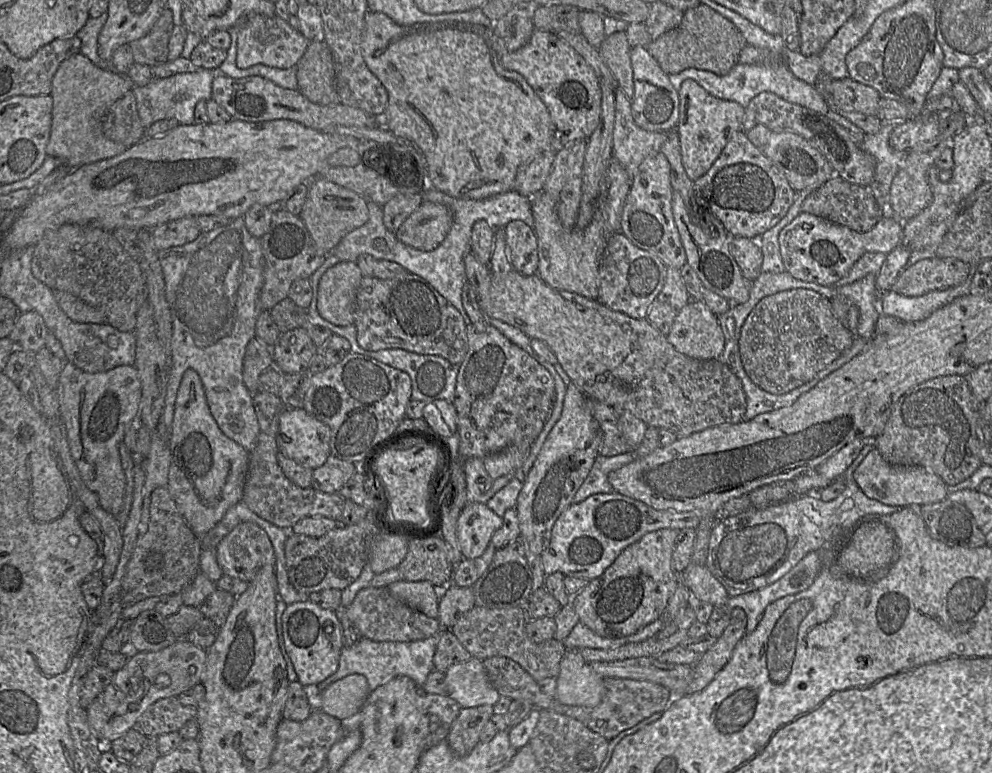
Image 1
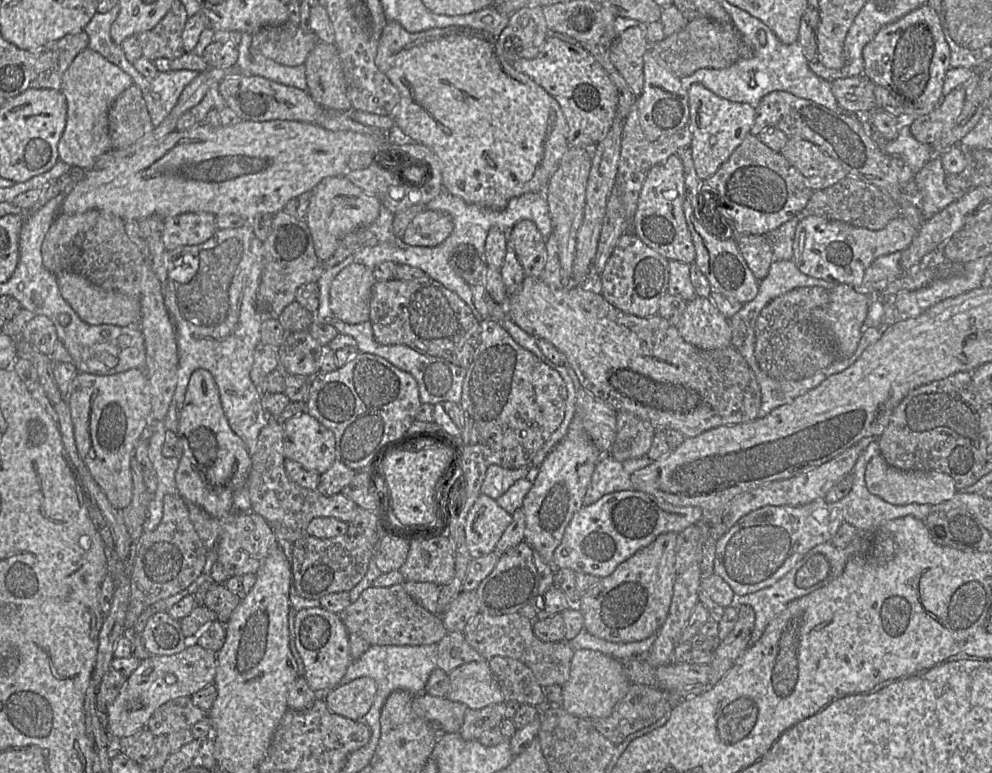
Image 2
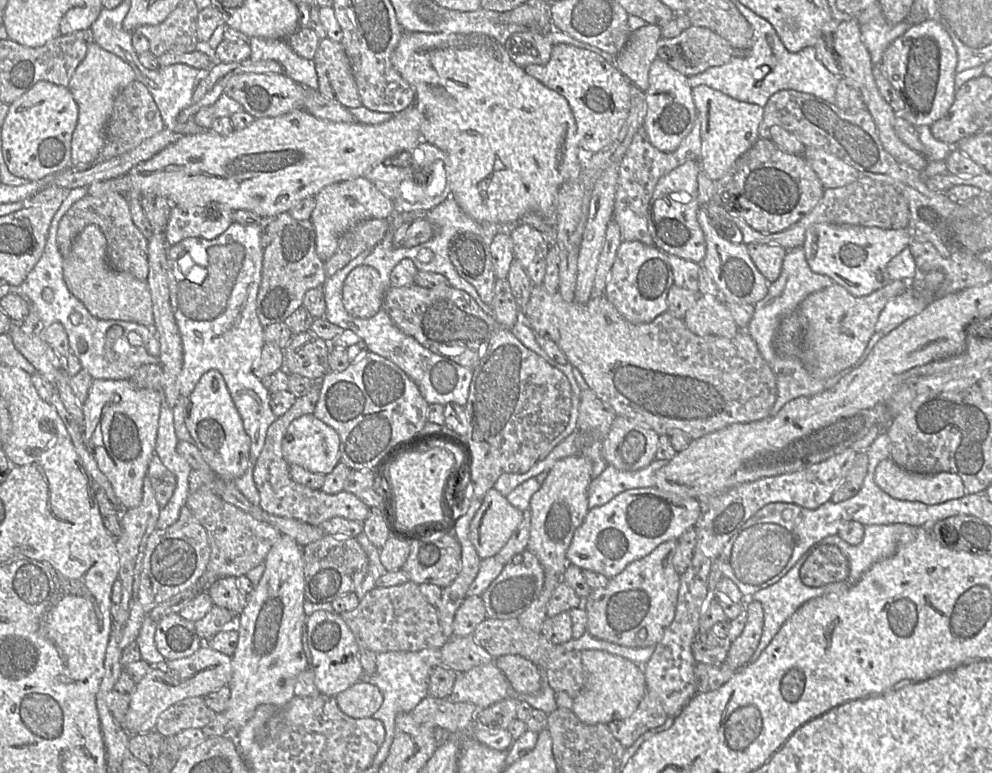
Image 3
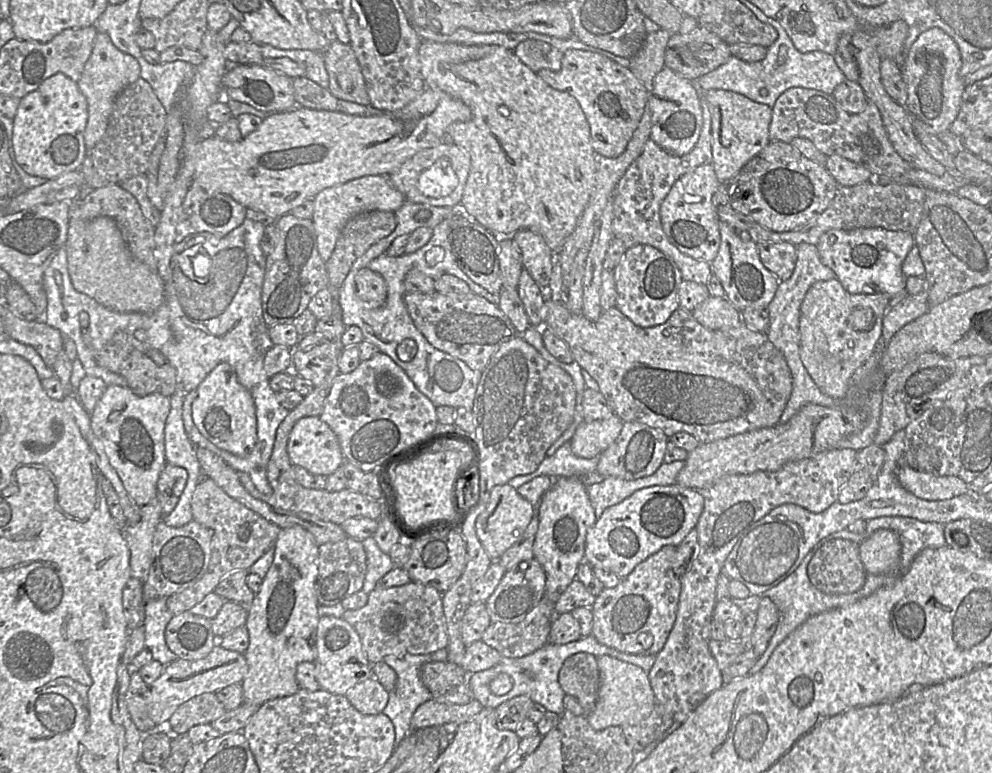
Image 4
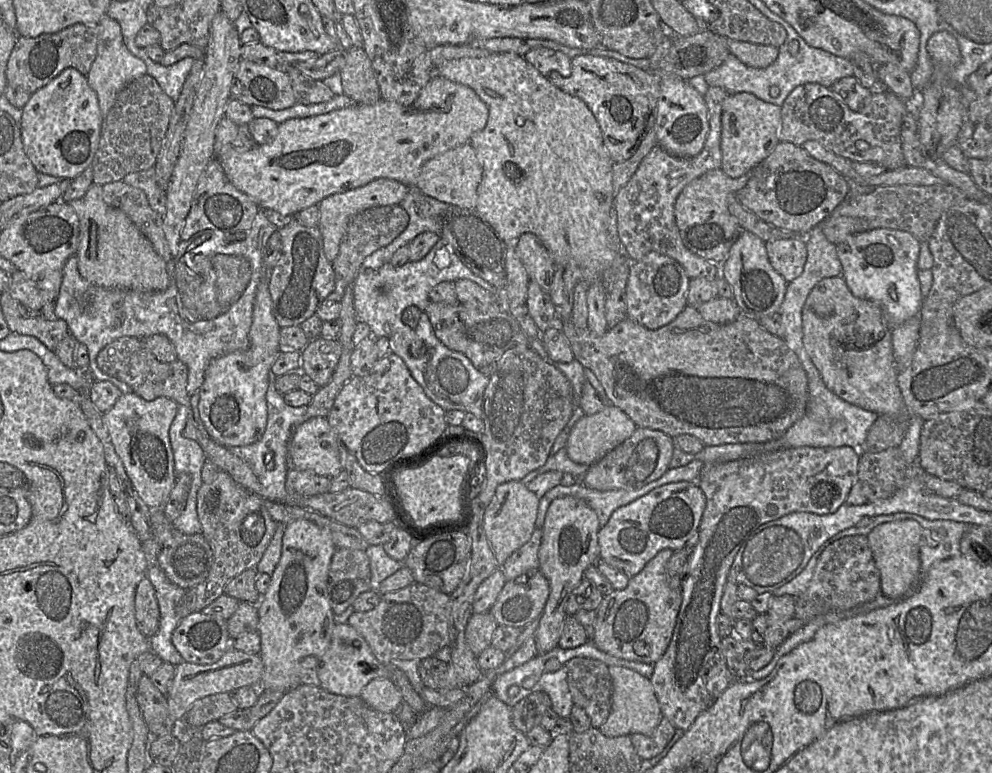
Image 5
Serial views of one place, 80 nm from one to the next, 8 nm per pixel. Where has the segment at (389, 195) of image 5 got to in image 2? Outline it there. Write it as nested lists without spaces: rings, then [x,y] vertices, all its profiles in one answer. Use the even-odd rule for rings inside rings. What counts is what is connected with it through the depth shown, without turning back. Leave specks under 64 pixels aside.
[[[345,176],[324,178],[311,192],[304,221],[313,240],[316,256],[320,261],[328,260],[336,251],[340,240],[347,234],[373,223],[382,207],[374,196],[350,182]]]

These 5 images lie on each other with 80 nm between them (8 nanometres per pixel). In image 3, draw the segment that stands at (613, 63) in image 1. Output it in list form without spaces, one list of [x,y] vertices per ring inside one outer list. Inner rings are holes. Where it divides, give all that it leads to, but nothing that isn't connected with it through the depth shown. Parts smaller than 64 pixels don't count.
[[[646,25],[631,32],[624,48],[616,55],[616,67],[640,91],[649,87],[649,70],[652,62],[658,58],[658,41],[662,38],[661,28],[657,25]]]

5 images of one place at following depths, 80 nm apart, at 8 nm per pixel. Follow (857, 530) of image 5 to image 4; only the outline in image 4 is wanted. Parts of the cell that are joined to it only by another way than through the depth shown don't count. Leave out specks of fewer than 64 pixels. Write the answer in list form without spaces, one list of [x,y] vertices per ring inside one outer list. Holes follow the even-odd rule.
[[[886,516],[870,519],[863,533],[854,533],[847,529],[835,532],[822,539],[822,544],[834,539],[845,539],[861,544],[879,529],[888,529],[899,535],[901,542],[901,570],[907,569],[920,551],[927,547],[947,546],[942,523],[922,522],[903,516]]]

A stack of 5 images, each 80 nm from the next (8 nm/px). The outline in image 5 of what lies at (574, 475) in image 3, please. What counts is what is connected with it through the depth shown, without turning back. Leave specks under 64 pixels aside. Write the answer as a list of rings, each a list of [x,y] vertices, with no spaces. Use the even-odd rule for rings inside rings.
[[[564,496],[554,499],[546,512],[542,540],[538,551],[539,570],[549,582],[549,597],[539,617],[535,632],[537,655],[545,654],[558,646],[565,617],[565,603],[584,578],[584,571],[599,560],[599,518],[582,499]]]

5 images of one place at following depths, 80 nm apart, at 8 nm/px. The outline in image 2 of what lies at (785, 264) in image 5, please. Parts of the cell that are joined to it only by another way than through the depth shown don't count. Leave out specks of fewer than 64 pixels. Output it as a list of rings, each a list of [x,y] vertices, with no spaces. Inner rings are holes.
[[[743,235],[735,241],[755,278],[758,281],[765,278],[774,262],[772,247],[766,236]]]

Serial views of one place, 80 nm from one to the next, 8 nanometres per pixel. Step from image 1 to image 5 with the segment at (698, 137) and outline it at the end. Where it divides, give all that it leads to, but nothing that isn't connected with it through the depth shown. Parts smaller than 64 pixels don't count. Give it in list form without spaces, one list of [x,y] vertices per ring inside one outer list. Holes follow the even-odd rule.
[[[752,93],[728,94],[722,105],[720,169],[731,178],[739,178],[763,161],[780,142],[781,106],[765,102]]]

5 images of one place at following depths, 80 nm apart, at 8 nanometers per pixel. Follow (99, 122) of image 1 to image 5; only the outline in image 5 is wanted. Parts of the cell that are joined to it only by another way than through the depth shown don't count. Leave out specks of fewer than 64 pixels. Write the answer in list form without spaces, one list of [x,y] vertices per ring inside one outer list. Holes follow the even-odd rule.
[[[104,14],[99,21],[100,33],[97,42],[97,55],[86,75],[89,86],[96,92],[103,118],[111,110],[119,91],[133,80],[146,74],[145,63],[133,55],[123,42],[119,23]]]

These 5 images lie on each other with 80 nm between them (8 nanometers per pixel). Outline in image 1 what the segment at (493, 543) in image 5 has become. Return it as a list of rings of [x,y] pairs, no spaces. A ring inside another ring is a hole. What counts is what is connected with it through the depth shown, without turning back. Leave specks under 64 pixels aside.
[[[467,503],[457,520],[457,539],[465,559],[481,556],[503,519],[486,504]]]

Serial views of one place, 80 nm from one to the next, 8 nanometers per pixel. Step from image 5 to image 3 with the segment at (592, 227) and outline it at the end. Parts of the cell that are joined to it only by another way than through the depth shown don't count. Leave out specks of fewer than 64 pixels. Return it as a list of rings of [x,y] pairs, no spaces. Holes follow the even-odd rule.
[[[404,31],[391,60],[394,68],[415,91],[414,105],[423,114],[421,126],[423,141],[436,146],[449,157],[443,163],[450,184],[451,196],[456,200],[460,208],[478,222],[496,224],[498,226],[512,226],[529,212],[537,213],[554,224],[556,198],[560,186],[569,180],[577,179],[582,170],[583,153],[578,145],[577,125],[567,100],[557,92],[544,86],[534,77],[526,74],[522,67],[516,65],[510,59],[503,45],[493,38],[479,33]]]

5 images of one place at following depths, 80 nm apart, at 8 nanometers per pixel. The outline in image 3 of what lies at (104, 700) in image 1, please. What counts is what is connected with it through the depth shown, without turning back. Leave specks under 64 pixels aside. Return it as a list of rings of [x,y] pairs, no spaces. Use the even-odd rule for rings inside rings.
[[[203,645],[189,657],[152,665],[144,678],[136,683],[124,719],[124,728],[130,735],[154,730],[159,715],[170,706],[186,698],[204,697],[228,686],[232,677],[231,661],[231,656]]]

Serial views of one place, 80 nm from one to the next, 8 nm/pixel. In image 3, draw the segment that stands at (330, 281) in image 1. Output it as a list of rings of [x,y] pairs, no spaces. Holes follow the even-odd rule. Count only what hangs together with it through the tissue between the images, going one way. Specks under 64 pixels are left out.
[[[363,264],[354,268],[344,281],[343,306],[351,316],[368,319],[382,308],[385,292],[377,270]]]

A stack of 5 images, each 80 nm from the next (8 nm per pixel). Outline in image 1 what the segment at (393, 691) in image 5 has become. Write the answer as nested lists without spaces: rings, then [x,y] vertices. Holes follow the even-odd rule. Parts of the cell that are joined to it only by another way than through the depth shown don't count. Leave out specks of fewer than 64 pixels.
[[[351,674],[327,686],[320,695],[320,710],[339,720],[357,715],[370,693],[364,675]]]

